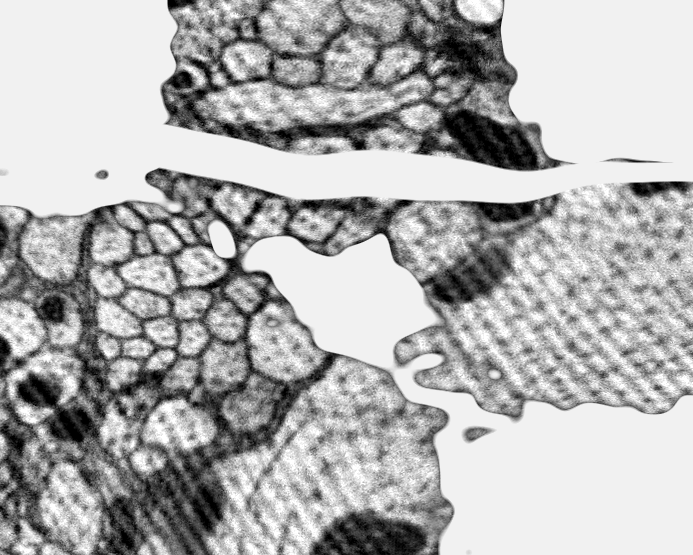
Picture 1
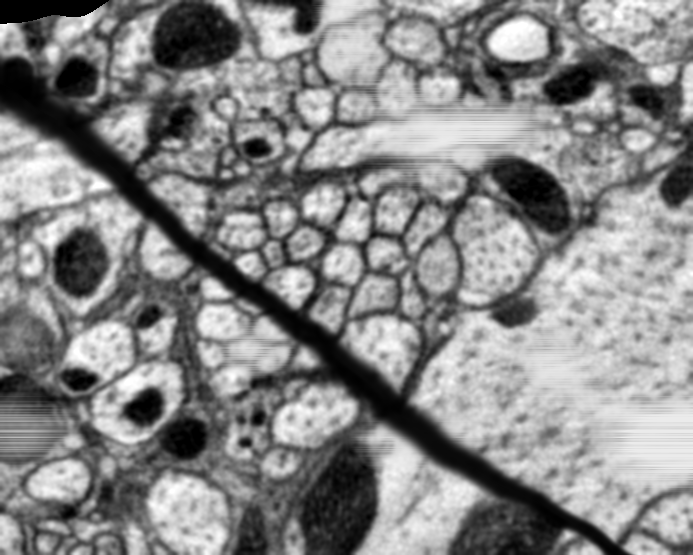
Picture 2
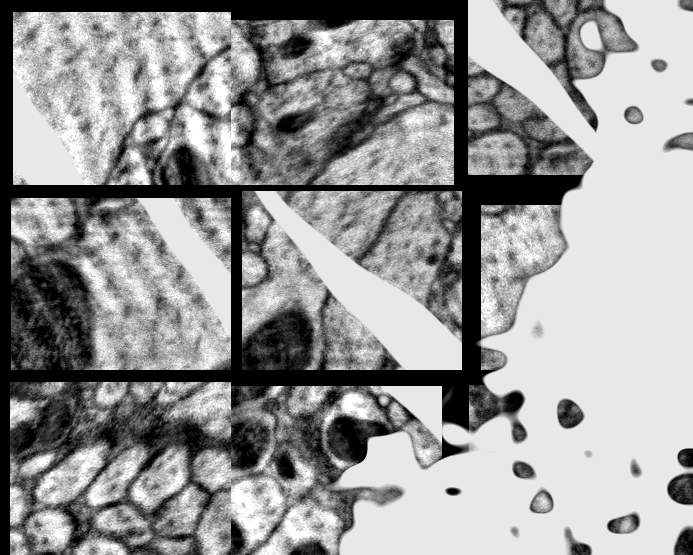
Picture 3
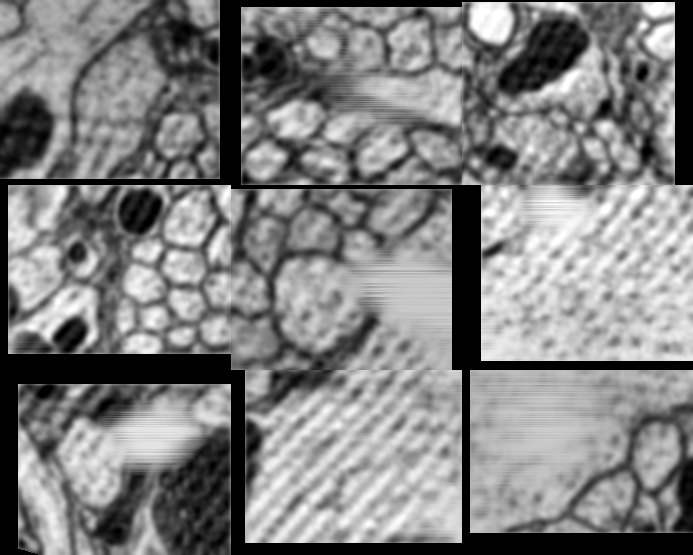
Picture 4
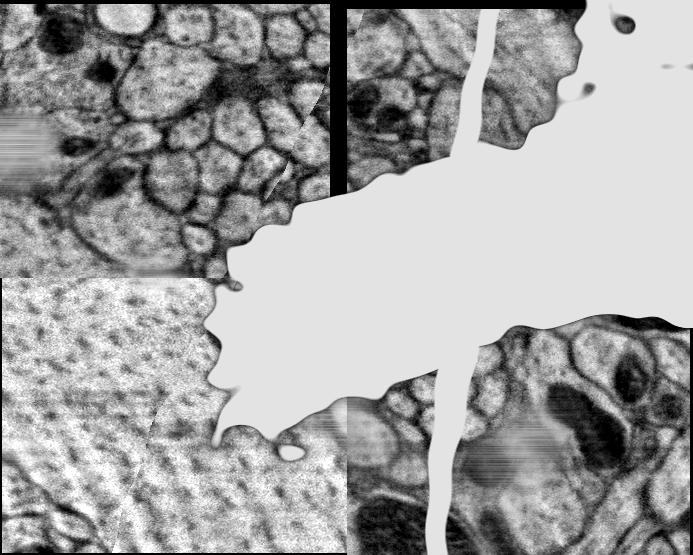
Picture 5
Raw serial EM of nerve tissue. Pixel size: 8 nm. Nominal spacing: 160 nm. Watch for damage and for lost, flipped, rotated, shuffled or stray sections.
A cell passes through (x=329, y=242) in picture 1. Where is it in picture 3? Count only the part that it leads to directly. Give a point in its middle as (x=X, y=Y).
(x=177, y=517)

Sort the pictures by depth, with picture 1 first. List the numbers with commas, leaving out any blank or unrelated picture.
1, 2, 4, 3, 5

